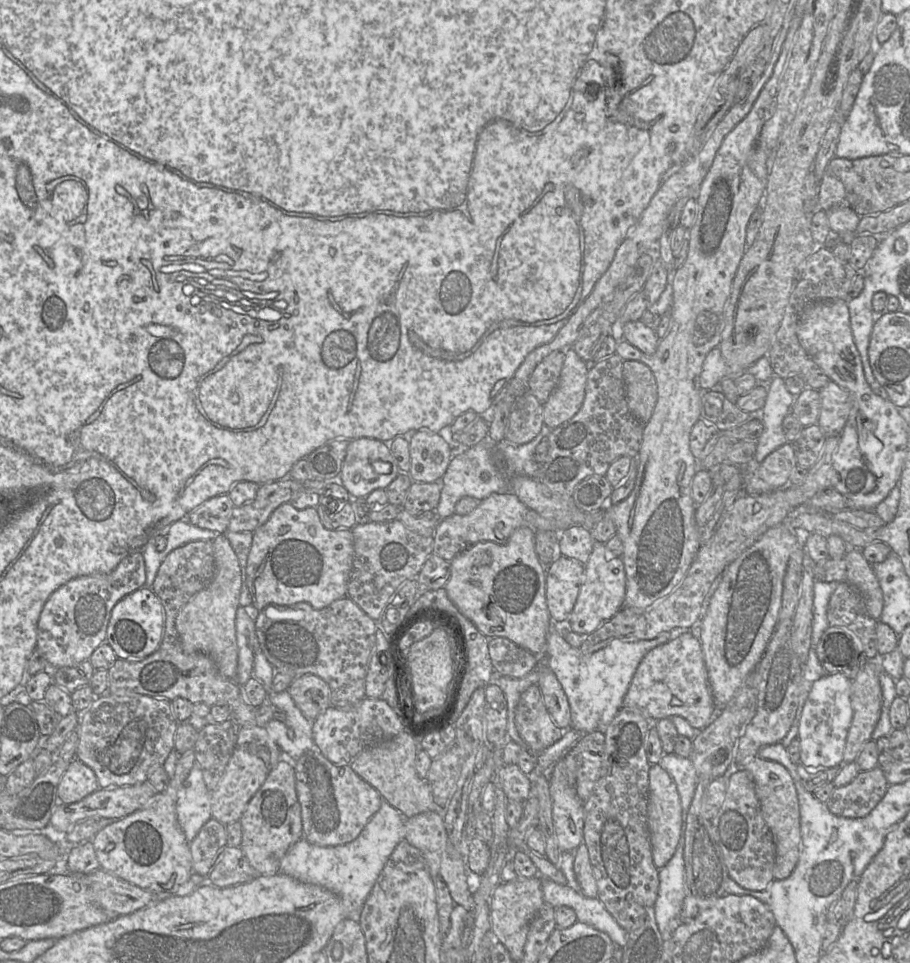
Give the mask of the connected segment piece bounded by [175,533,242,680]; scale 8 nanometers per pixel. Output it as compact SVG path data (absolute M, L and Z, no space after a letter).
M224 533L212 541L215 558L215 576L212 582L195 594L181 609L175 620L183 651L202 652L213 659L219 672L234 680L237 674L238 646L236 639L236 612L240 606L242 587L241 568L238 558Z

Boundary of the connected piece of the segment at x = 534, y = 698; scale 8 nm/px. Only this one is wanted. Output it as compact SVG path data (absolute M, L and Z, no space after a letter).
M531 685L521 694L515 710L515 725L535 756L559 741L564 733L545 707L538 685Z

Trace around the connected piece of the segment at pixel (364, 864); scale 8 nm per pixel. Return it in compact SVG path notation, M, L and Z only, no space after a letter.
M382 798L380 809L356 839L343 845L317 846L301 838L282 858L280 872L334 893L341 899L347 918L359 922L364 903L378 876L395 847L404 839L404 822L403 815Z

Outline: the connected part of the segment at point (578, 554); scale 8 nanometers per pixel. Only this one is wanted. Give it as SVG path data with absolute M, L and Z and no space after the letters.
M572 526L559 533L561 556L574 559L585 565L593 550L591 531L583 526Z

